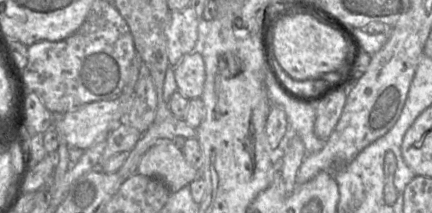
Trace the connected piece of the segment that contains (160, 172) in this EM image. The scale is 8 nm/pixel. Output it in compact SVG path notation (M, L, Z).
M161 140L153 145L140 159L137 172L162 180L171 193L178 192L200 176L172 140Z

